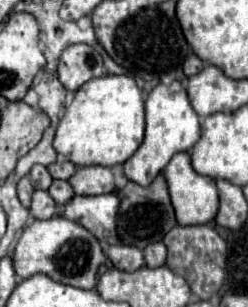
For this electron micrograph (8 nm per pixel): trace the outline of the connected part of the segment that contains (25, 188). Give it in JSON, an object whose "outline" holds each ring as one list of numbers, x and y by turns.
{"outline":[[23,176,23,178,19,180,19,184,17,184,17,192,19,192,19,200,21,200,21,204,23,204,23,206,29,206,29,202,31,202,31,194,33,194,33,186,31,186,31,182,29,182,29,176]]}

